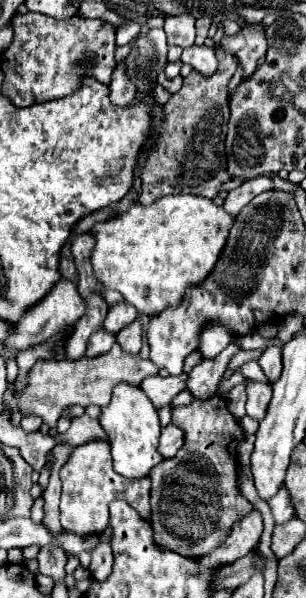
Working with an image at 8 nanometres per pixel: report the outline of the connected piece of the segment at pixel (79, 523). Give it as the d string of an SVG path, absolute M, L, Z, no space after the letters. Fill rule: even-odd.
M93 440L83 446L77 446L69 458L69 462L61 468L61 504L59 504L59 516L61 526L69 532L77 534L101 534L109 524L109 502L113 500L125 500L131 508L139 512L141 518L149 520L151 508L149 508L149 478L145 480L125 480L123 476L117 476L117 472L111 466L109 456L109 444L103 440Z

